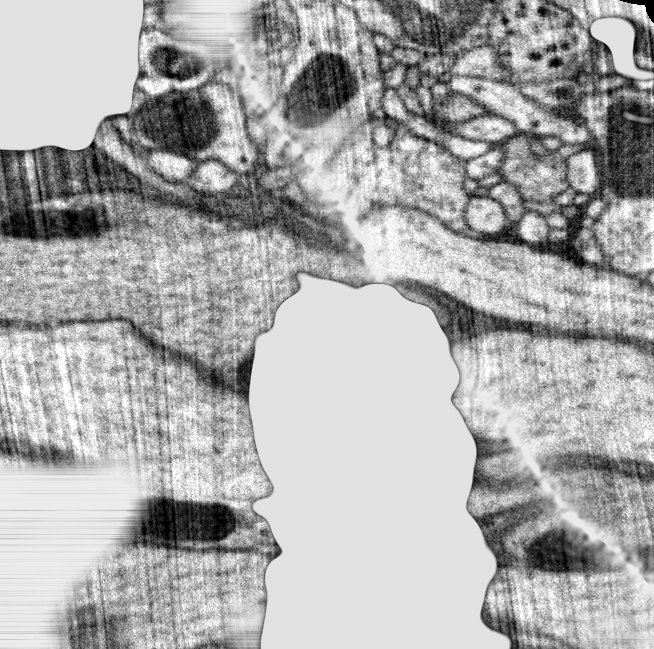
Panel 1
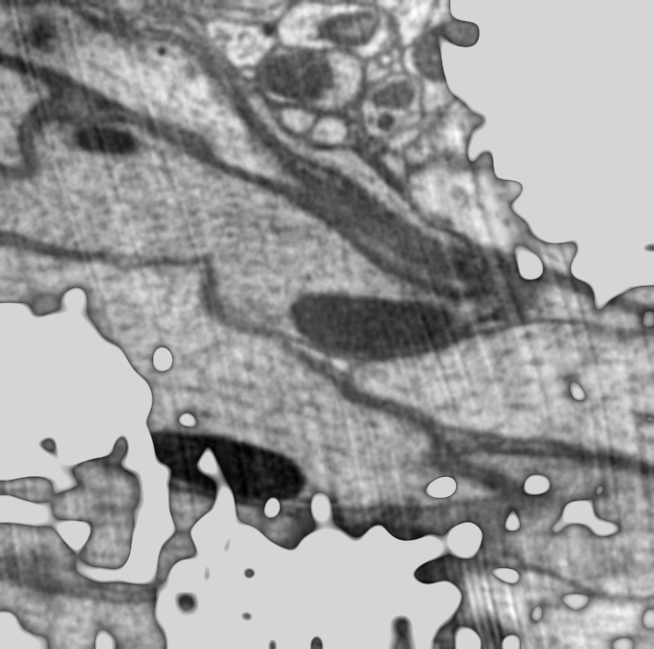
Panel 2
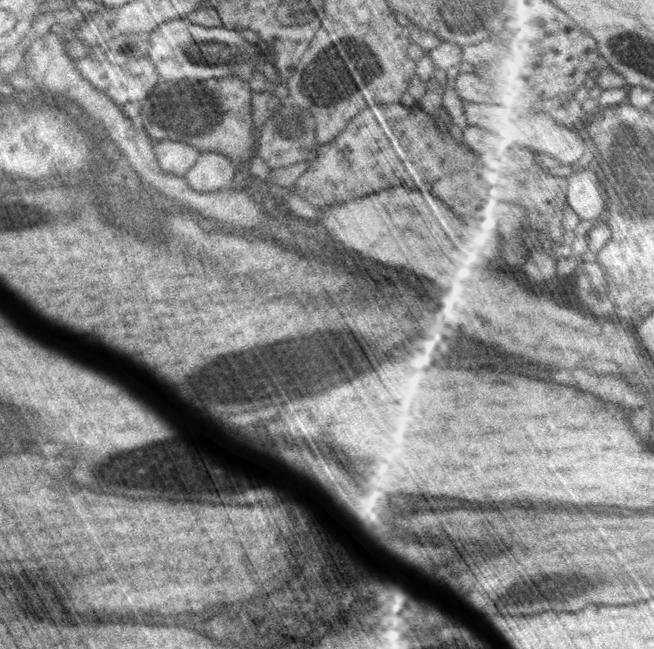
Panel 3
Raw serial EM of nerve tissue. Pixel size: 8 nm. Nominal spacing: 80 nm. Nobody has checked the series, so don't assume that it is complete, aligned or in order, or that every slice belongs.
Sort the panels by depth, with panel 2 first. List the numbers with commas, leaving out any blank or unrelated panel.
2, 3, 1

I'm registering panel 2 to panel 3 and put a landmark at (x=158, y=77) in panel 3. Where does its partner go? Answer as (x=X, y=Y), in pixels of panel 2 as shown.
(x=278, y=49)

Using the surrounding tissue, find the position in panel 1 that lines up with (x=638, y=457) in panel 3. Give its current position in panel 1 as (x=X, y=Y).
(x=653, y=407)

